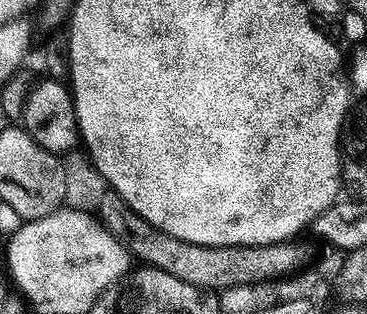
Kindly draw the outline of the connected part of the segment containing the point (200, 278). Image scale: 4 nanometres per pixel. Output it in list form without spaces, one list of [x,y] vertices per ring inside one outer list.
[[[108,191],[96,208],[97,220],[103,228],[126,248],[127,254],[143,266],[168,271],[184,283],[203,291],[221,291],[232,287],[255,285],[261,281],[285,278],[301,270],[306,257],[298,249],[286,249],[285,244],[276,245],[197,245],[184,239],[176,239],[164,231],[154,229],[138,213],[127,209],[122,198]]]

